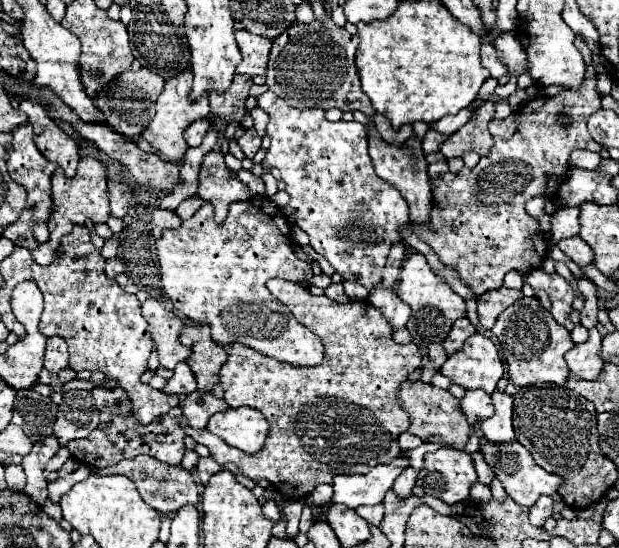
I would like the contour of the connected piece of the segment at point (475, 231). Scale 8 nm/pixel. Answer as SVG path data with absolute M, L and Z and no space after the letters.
M580 34L574 44L588 66L582 86L562 90L550 98L532 98L508 118L494 118L488 126L494 136L490 156L480 158L474 168L462 168L460 174L446 172L440 182L432 182L434 208L430 222L412 226L414 234L432 246L444 264L460 272L476 296L500 288L510 270L528 274L544 264L548 240L538 220L524 210L524 204L540 196L564 208L558 192L564 174L570 170L570 154L578 148L602 152L602 146L592 140L586 128L590 114L600 108L592 54Z

